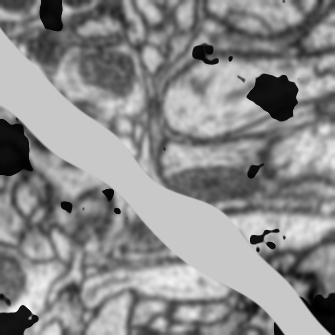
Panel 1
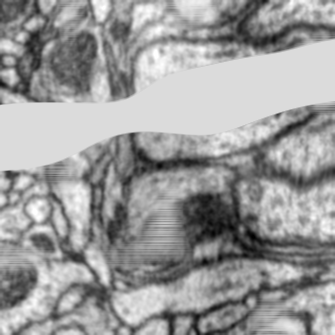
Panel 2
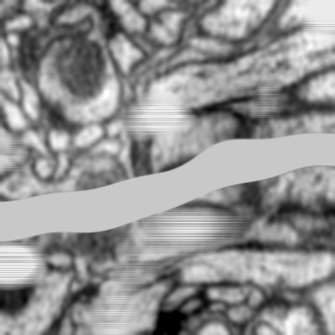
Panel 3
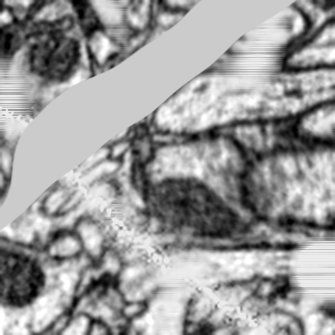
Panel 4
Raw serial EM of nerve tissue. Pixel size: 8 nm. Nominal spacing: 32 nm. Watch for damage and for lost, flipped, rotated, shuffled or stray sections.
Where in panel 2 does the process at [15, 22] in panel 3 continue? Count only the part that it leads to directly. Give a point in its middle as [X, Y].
[36, 24]

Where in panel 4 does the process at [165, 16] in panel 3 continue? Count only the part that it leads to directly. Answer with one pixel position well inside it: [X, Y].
[138, 13]

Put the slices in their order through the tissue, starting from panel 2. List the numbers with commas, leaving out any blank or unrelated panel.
2, 1, 4, 3

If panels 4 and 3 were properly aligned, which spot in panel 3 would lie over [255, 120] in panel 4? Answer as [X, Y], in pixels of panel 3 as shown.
[252, 96]

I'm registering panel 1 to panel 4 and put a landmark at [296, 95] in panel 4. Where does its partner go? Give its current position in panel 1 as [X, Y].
[329, 75]

